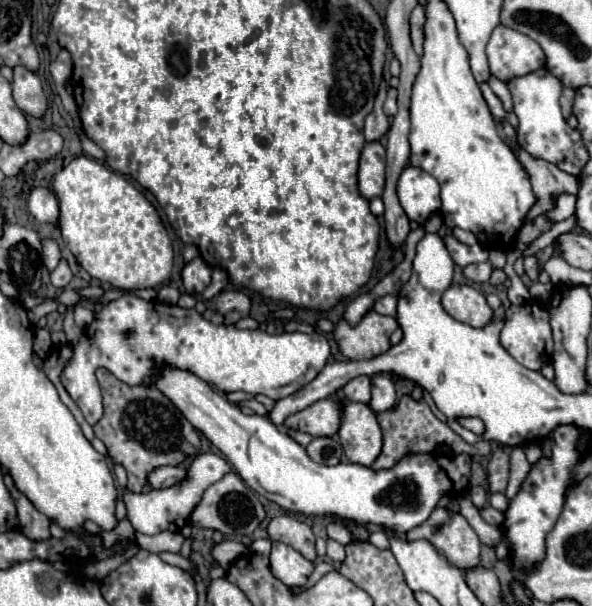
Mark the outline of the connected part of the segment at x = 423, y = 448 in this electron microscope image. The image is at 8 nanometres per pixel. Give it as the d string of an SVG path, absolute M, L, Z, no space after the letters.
M402 396L402 398L398 400L396 410L378 414L378 422L380 422L380 428L382 428L384 446L382 446L380 456L378 456L378 458L374 460L374 464L372 464L374 470L394 466L394 462L398 462L398 460L400 460L404 454L408 454L408 452L432 452L432 450L436 450L438 444L446 444L446 446L450 446L454 452L466 452L466 454L470 454L470 456L474 456L474 454L480 452L476 446L464 442L454 430L450 430L446 422L438 420L438 418L432 414L430 406L428 406L424 400L412 400L410 396Z

